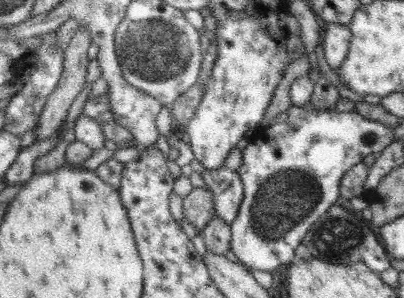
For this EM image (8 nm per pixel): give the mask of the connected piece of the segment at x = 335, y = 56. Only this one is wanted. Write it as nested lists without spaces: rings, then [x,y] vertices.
[[[327,23],[322,25],[325,29],[325,38],[322,44],[324,56],[331,68],[339,70],[346,59],[351,41],[349,25]]]

